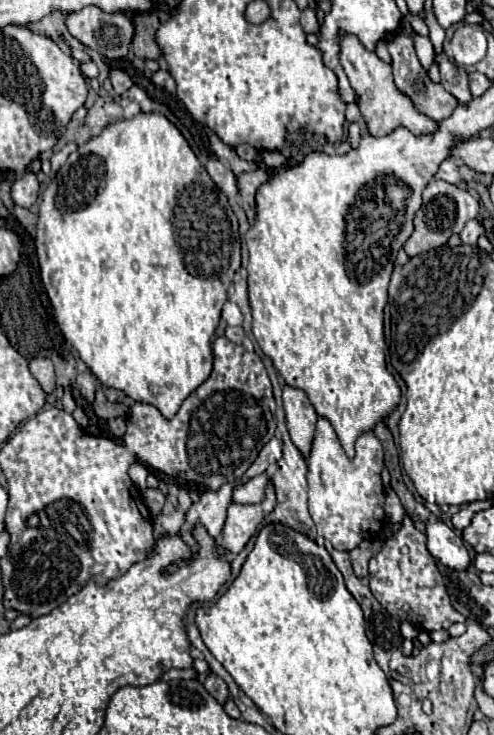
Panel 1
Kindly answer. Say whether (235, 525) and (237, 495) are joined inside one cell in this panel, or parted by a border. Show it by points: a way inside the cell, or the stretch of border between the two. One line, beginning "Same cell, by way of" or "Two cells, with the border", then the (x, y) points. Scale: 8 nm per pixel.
Two cells, with the border (233, 503), (238, 503), (241, 505), (259, 504), (265, 498), (265, 487), (267, 486), (267, 483), (271, 481)

